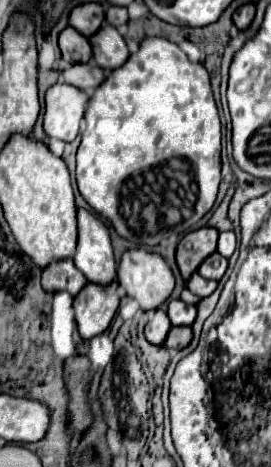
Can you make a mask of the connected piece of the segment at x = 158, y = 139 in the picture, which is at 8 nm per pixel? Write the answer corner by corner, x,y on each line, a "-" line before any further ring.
146,38
140,44
140,50
136,54
132,54
128,58
128,62
124,62
124,66
110,72
108,78
104,80
104,84
96,88
94,96
88,102
84,120
86,120
86,128
82,132
82,142
80,142
80,148
76,152
76,184
78,184
82,198
88,202
88,206
96,214
110,220
110,224
114,226
114,230
122,238
126,238
134,246
154,248
154,246
160,244
164,234
182,234
182,232
190,230
200,218
204,218
212,210
212,206
216,202
218,186
220,186
220,180
222,180
220,178
220,168
222,168
222,160
220,160
220,152
222,152
220,116
218,116
218,108
216,108
214,96
212,96
210,76
208,76
206,68
202,64
190,62
188,56
176,44
172,44
166,38

